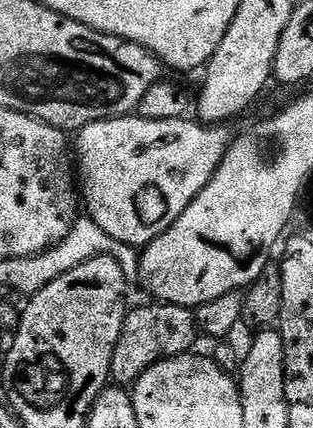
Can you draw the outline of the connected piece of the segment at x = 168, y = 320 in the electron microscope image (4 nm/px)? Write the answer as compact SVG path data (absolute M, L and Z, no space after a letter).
M170 305L167 311L161 313L156 307L142 307L139 311L131 310L126 316L126 326L123 329L122 339L115 351L113 378L119 384L130 385L145 371L151 370L163 361L173 360L187 354L186 350L194 343L196 335L196 315L189 307Z

